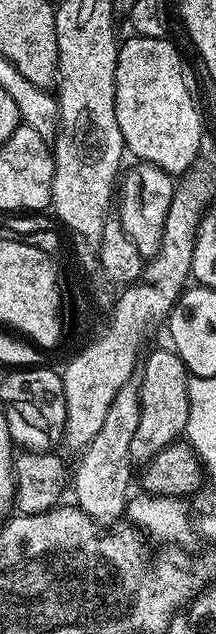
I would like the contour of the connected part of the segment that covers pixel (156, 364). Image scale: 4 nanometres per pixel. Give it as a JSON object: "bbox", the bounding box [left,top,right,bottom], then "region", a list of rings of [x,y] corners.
{"bbox":[130,347,190,466],"region":[[[171,347],[155,348],[143,357],[142,371],[138,376],[140,417],[138,430],[134,430],[134,438],[130,442],[130,458],[140,466],[147,464],[150,458],[154,458],[154,454],[166,450],[166,446],[177,443],[185,435],[184,427],[190,414],[188,368]]]}

